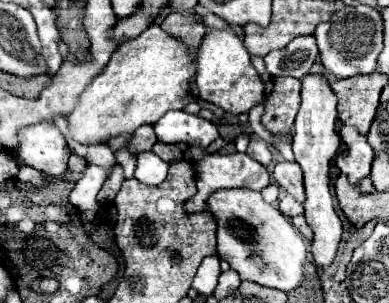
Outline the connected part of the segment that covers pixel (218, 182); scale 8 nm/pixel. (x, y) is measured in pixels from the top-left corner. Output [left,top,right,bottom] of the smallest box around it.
[184,153,270,214]

